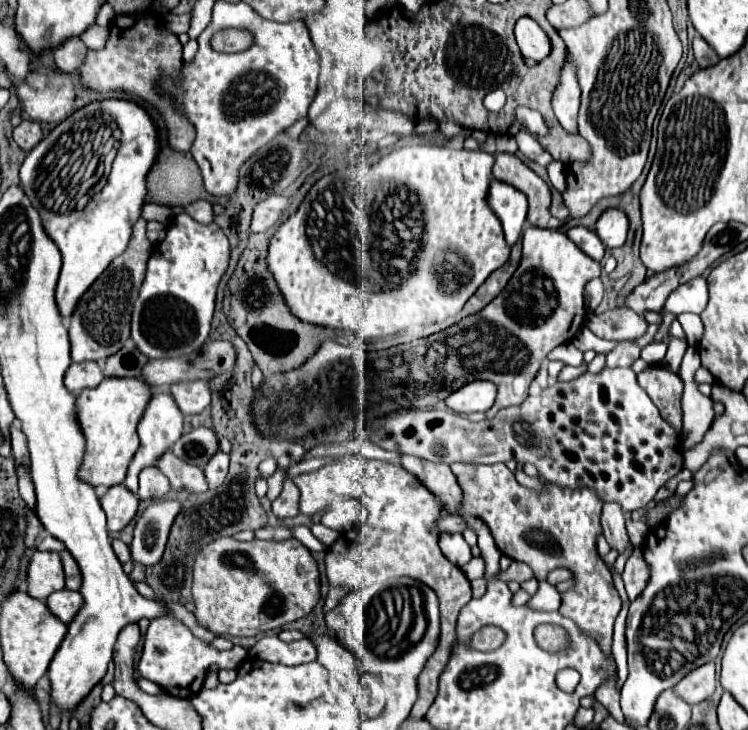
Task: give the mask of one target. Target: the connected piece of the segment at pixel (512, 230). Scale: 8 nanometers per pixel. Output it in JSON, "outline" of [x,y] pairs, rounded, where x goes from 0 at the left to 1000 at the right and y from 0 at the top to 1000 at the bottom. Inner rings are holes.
{"outline":[[[668,249],[655,252],[652,279],[671,304],[679,337],[687,337],[703,307],[703,268],[693,266],[684,255],[671,255]]]}

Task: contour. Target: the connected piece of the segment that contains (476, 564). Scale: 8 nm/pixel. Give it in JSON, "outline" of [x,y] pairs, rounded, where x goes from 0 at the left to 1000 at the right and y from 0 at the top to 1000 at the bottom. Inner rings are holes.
{"outline":[[[631,764],[626,773],[618,775],[618,784],[623,786],[626,795],[636,795],[644,792],[650,786],[650,770],[644,764]]]}

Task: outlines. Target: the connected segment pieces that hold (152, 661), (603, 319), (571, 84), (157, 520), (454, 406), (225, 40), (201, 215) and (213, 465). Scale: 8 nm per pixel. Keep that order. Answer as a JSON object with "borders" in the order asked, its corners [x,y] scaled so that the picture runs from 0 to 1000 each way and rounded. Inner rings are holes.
{"borders":[[[[230,844],[206,847],[198,858],[198,866],[195,866],[193,893],[190,893],[190,901],[184,910],[184,923],[209,934],[211,940],[219,942],[219,948],[225,948],[230,953],[254,956],[267,948],[275,921],[283,910],[295,916],[317,916],[329,896],[332,893],[326,893],[324,885],[313,885],[302,893],[281,888],[275,879],[262,874],[249,855],[238,852],[238,847],[230,847]]],[[[821,422],[807,430],[789,427],[781,444],[807,466],[848,466],[856,463],[866,449],[866,441],[858,433],[837,422]]],[[[762,74],[757,79],[749,118],[741,126],[741,153],[743,162],[749,162],[751,175],[759,184],[773,184],[773,151],[775,151],[775,118],[770,112],[770,99],[767,88],[762,85]]],[[[214,685],[195,696],[195,701],[182,712],[179,740],[174,745],[179,770],[203,775],[217,764],[222,732],[227,729],[227,715],[233,715],[238,699],[241,688],[235,685]]],[[[634,521],[623,529],[612,532],[596,545],[596,556],[612,567],[628,567],[628,564],[650,564],[658,559],[663,548],[663,526],[650,521]]],[[[302,40],[294,42],[283,52],[283,66],[286,68],[299,68],[299,71],[321,71],[334,63],[334,47],[330,41]]],[[[262,274],[257,277],[251,285],[246,285],[259,301],[270,304],[270,307],[281,307],[283,299],[286,299],[286,290],[283,290],[283,279],[275,277],[275,274]]],[[[291,619],[291,622],[275,636],[273,647],[275,647],[275,658],[278,658],[281,671],[291,668],[291,666],[299,660],[299,655],[302,655],[302,649],[305,649],[305,630],[307,630],[305,622]]]]}

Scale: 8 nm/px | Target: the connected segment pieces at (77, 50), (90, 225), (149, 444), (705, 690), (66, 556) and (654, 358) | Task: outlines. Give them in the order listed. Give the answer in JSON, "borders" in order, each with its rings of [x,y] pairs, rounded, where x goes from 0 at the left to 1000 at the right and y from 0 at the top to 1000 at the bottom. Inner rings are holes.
{"borders":[[[[94,52],[94,58],[88,58],[88,63],[80,63],[72,68],[72,85],[83,99],[104,99],[104,93],[110,90],[110,85],[115,82],[118,66],[107,58],[107,52]]],[[[144,134],[136,140],[120,140],[118,145],[107,148],[94,162],[88,162],[83,170],[78,170],[70,181],[64,181],[61,189],[56,189],[37,208],[32,225],[27,227],[27,252],[32,258],[32,266],[51,288],[59,318],[72,329],[72,334],[83,348],[83,370],[75,392],[75,414],[80,427],[86,430],[86,438],[94,436],[104,408],[118,397],[118,392],[142,370],[142,364],[155,351],[160,351],[168,342],[176,310],[190,293],[193,271],[198,263],[195,241],[206,227],[206,222],[211,219],[211,208],[214,208],[214,181],[201,156],[179,137]],[[152,197],[158,197],[155,203],[158,211],[155,216],[150,216],[152,222],[150,227],[150,222],[144,219]],[[118,214],[131,214],[134,216],[131,227],[144,227],[142,244],[144,241],[147,244],[142,255],[131,266],[126,266],[115,279],[118,252],[110,252],[110,241],[99,241],[99,233],[104,233],[110,219],[120,219]]],[[[206,540],[198,559],[195,559],[195,564],[193,564],[193,570],[190,570],[190,575],[187,575],[187,581],[184,581],[187,614],[176,627],[168,658],[166,658],[166,666],[171,666],[171,671],[182,674],[187,644],[198,641],[198,638],[206,638],[211,633],[211,627],[217,627],[217,622],[225,619],[233,611],[233,605],[243,597],[243,586],[246,586],[246,570],[238,562],[233,545],[227,540]]],[[[947,907],[944,912],[936,912],[933,918],[925,918],[901,940],[901,948],[920,962],[922,967],[947,959],[957,945],[957,929],[955,929],[955,907]]],[[[83,753],[80,764],[83,764],[83,773],[86,773],[86,784],[88,784],[88,805],[91,808],[107,808],[110,786],[107,786],[102,767],[96,764],[96,759],[91,753]]],[[[872,468],[858,479],[858,493],[864,493],[866,499],[885,496],[888,488],[890,488],[890,479],[893,479],[890,468]]]]}

